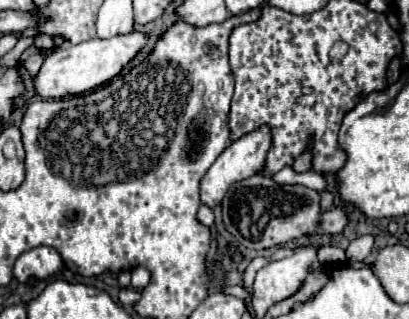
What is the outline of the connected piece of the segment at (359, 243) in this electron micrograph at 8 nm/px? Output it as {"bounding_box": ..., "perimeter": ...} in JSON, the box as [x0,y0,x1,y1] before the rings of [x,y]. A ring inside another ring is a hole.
{"bounding_box":[346,235,375,263],"perimeter":[[[365,235],[355,239],[346,249],[346,258],[349,263],[363,261],[371,252],[375,239],[372,235]]]}

